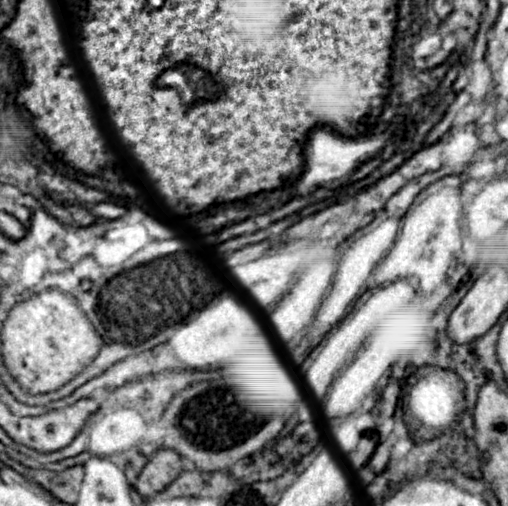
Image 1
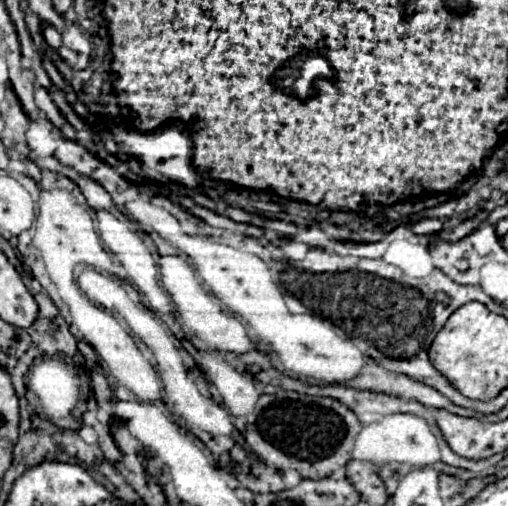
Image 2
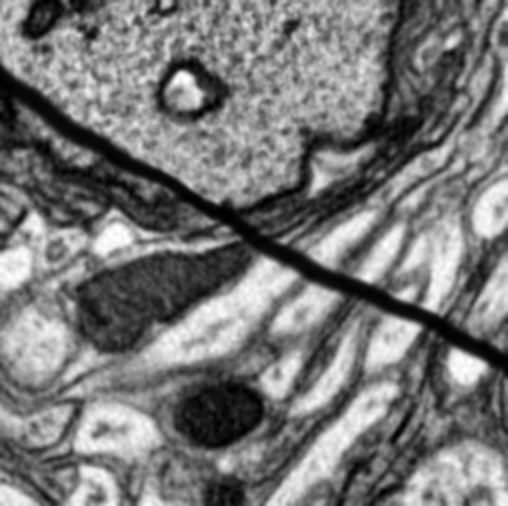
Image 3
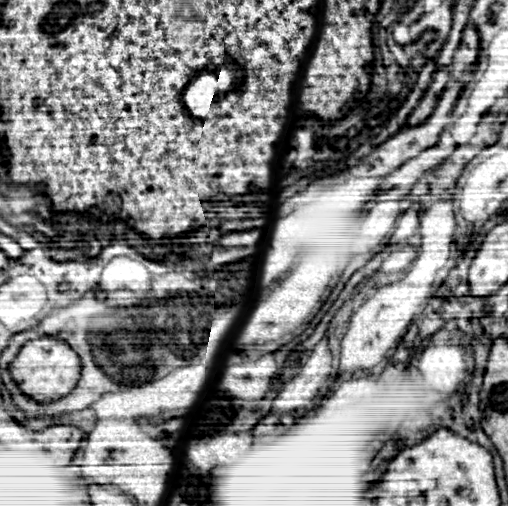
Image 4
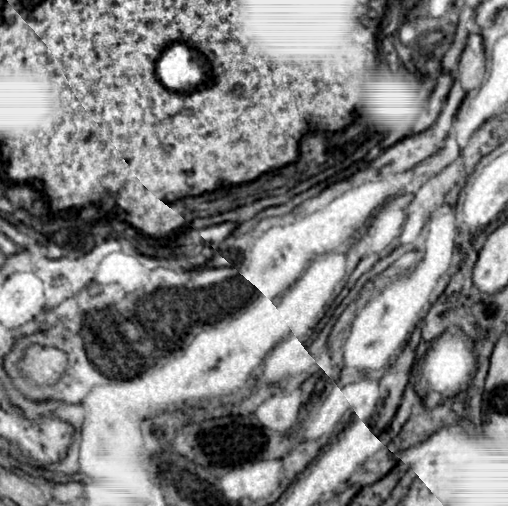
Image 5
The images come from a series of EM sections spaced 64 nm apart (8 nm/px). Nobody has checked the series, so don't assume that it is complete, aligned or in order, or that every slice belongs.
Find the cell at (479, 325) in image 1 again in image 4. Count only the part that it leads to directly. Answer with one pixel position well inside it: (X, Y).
(503, 252)

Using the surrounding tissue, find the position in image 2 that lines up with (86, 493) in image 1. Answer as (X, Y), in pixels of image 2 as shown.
(436, 502)

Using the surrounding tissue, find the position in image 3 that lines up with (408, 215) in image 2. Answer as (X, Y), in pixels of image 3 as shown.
(110, 195)

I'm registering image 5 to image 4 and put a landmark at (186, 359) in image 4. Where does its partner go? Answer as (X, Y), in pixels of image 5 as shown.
(170, 351)

